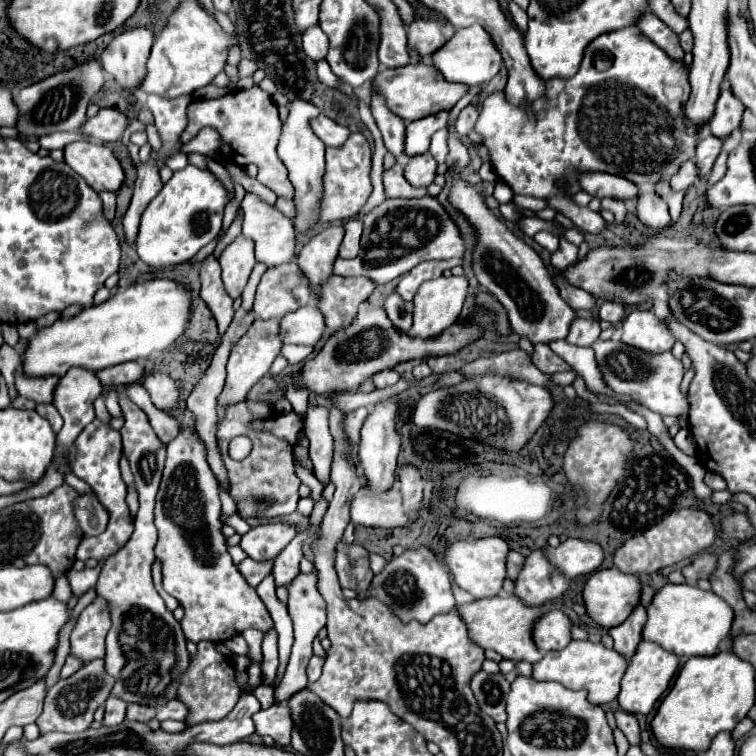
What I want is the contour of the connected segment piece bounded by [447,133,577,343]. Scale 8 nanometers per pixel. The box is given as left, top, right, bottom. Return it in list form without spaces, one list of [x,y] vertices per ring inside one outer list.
[[[453,133],[449,135],[449,155],[447,165],[455,173],[455,185],[451,187],[451,203],[475,225],[477,229],[477,247],[473,253],[473,269],[477,281],[491,291],[501,305],[507,309],[509,323],[517,335],[529,337],[531,343],[549,343],[555,339],[565,339],[569,333],[571,323],[577,319],[577,313],[565,303],[565,299],[559,295],[557,285],[553,283],[547,265],[541,261],[541,257],[519,237],[515,237],[483,203],[479,191],[475,187],[469,187],[459,171],[469,163],[469,149],[467,145],[457,139]]]

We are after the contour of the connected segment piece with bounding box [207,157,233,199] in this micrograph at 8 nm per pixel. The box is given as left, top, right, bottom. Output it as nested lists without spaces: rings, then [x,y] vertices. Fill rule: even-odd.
[[[207,157],[207,163],[209,170],[217,177],[217,179],[219,179],[219,181],[223,181],[223,183],[227,185],[229,199],[233,199],[233,183],[231,183],[231,179],[229,179],[226,169],[211,157]]]

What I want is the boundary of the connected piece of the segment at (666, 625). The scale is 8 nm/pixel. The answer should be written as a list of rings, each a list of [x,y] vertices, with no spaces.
[[[667,583],[653,595],[647,607],[647,623],[643,625],[643,639],[659,643],[663,649],[675,655],[687,655],[687,657],[713,655],[717,653],[719,641],[729,635],[731,623],[733,623],[731,607],[713,591],[701,591],[699,587],[691,587],[687,583],[681,585]]]

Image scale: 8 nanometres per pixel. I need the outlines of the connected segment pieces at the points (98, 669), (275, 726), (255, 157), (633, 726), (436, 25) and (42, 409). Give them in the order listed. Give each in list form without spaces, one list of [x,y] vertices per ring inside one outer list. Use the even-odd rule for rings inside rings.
[[[95,659],[91,663],[85,663],[77,673],[73,673],[67,679],[59,679],[45,697],[45,709],[37,719],[37,727],[41,733],[47,731],[63,731],[63,733],[79,733],[91,727],[95,709],[105,703],[111,691],[111,679],[103,671],[103,661]]]
[[[287,703],[271,705],[269,709],[261,709],[255,713],[255,727],[257,735],[273,737],[273,741],[281,747],[291,745],[291,729],[293,729],[293,719]]]
[[[253,85],[249,91],[233,91],[219,99],[193,99],[189,103],[187,117],[189,117],[189,125],[187,131],[181,133],[181,143],[193,139],[201,127],[215,127],[223,139],[221,155],[225,161],[231,163],[235,161],[241,167],[255,163],[259,167],[257,181],[269,187],[277,197],[295,199],[295,189],[287,179],[287,169],[275,151],[281,131],[281,119],[271,95],[267,95],[257,85]]]
[[[617,711],[615,713],[615,721],[617,721],[617,727],[625,733],[625,737],[627,737],[627,741],[631,745],[641,745],[641,737],[639,737],[641,727],[639,727],[635,715],[625,713],[625,711]]]
[[[433,15],[429,19],[417,19],[407,29],[409,37],[407,45],[413,47],[421,55],[421,59],[429,59],[429,55],[437,51],[453,33],[455,33],[453,25],[441,15]]]
[[[37,405],[35,411],[51,423],[51,429],[53,429],[55,433],[59,433],[59,427],[63,425],[63,419],[61,419],[59,411],[57,411],[53,405]]]

